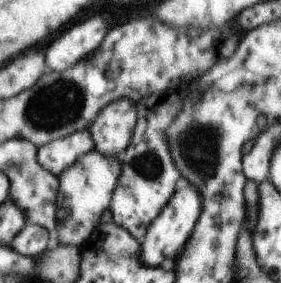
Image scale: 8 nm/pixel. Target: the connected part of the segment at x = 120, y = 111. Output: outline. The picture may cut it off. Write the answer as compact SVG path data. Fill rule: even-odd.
M121 98L105 108L90 128L96 149L113 158L119 157L131 143L138 122L138 105Z

